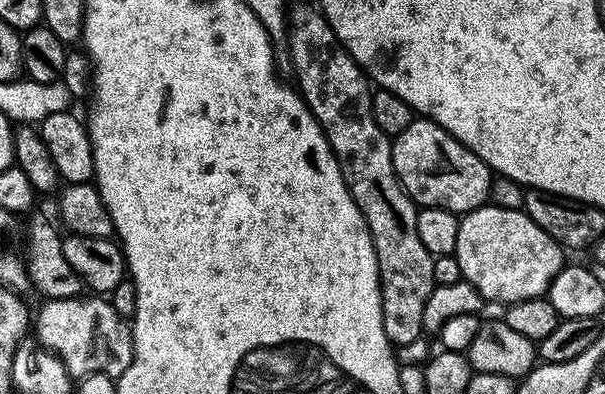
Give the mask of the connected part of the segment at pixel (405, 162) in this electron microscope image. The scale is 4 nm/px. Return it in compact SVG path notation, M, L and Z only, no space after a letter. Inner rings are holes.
M414 118L409 128L394 136L391 152L394 171L416 206L441 208L464 215L488 202L493 180L491 168L431 119Z

